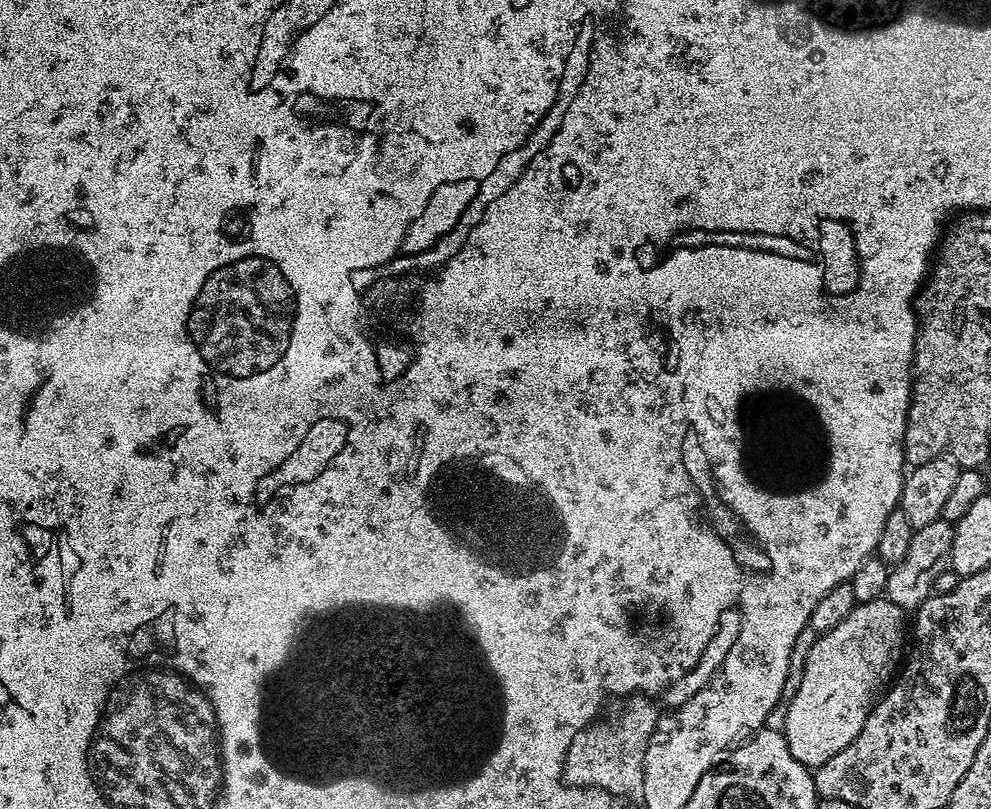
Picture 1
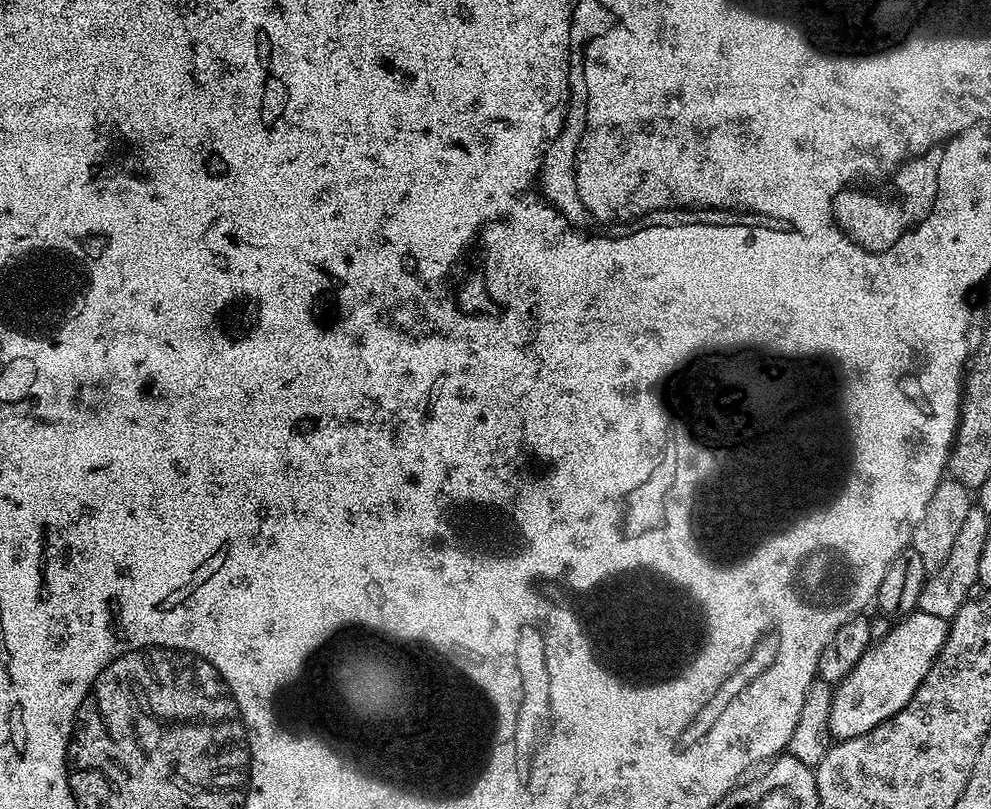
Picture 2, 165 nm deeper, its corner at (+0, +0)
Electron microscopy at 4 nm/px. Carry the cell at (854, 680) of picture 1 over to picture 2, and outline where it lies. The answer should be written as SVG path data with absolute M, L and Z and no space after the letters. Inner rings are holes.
M919 610L897 619L891 625L889 632L884 637L877 639L874 646L869 646L866 654L862 654L858 666L850 673L847 680L833 691L830 722L828 723L829 733L837 741L858 738L862 734L874 730L874 726L886 722L891 716L898 714L898 710L906 707L910 698L914 698L918 686L922 686L922 678L926 678L930 666L938 658L948 637L948 626L949 621Z

